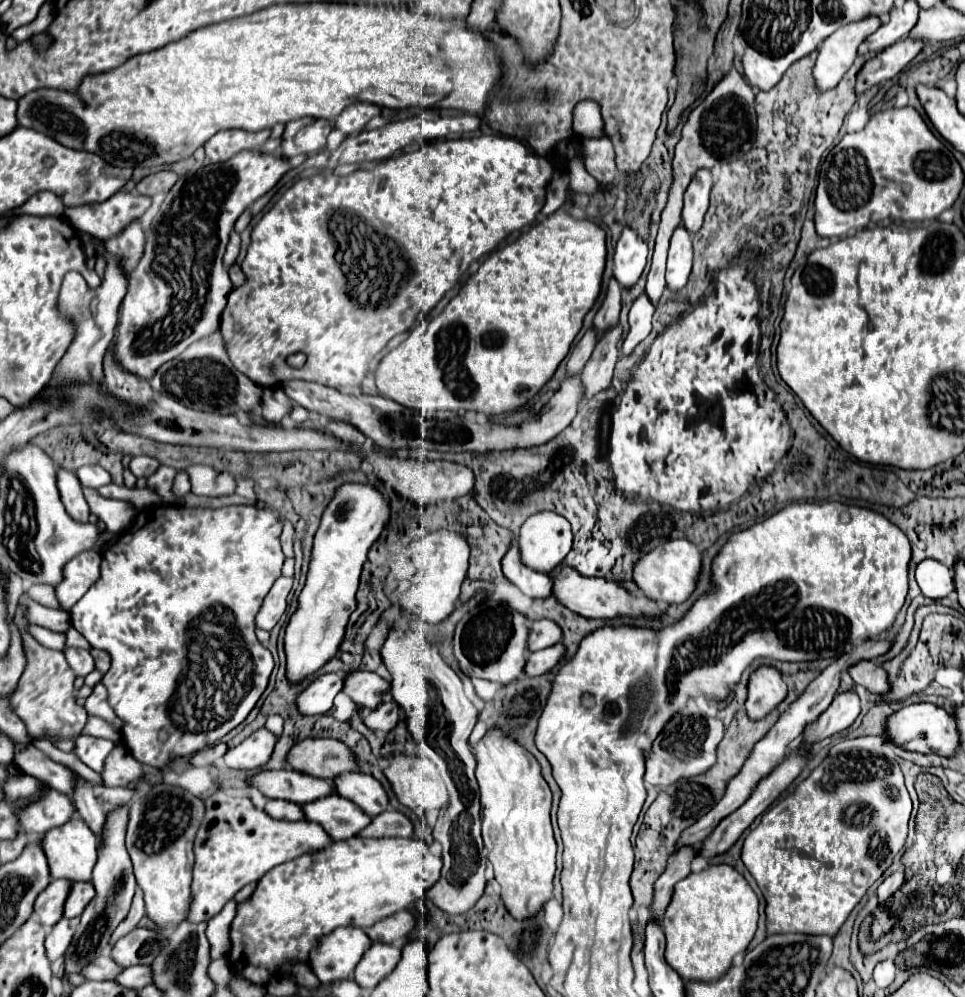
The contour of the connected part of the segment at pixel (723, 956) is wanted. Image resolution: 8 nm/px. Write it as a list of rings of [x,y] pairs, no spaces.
[[[710,865],[678,881],[662,917],[666,961],[684,981],[716,981],[732,965],[736,953],[748,949],[758,923],[758,897],[748,881],[730,865]]]

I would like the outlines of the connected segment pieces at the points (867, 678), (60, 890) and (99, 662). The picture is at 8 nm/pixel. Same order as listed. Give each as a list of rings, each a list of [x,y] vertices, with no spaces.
[[[858,661],[848,669],[848,675],[854,679],[856,685],[866,687],[872,693],[888,693],[890,685],[886,679],[886,671],[872,661]]]
[[[56,879],[34,901],[34,913],[40,917],[40,923],[44,927],[52,927],[62,919],[62,901],[66,901],[68,889],[70,889],[70,881]]]
[[[90,649],[94,661],[96,661],[96,669],[100,673],[106,673],[110,669],[110,655],[106,651],[98,651],[98,649]]]

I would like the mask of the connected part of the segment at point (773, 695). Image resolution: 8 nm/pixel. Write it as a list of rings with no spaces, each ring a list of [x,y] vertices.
[[[762,665],[748,679],[746,711],[750,719],[762,719],[786,697],[786,683],[778,669]]]

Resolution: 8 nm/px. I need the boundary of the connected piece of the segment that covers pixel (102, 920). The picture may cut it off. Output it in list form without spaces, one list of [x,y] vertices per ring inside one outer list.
[[[120,805],[112,809],[106,815],[106,823],[102,829],[100,845],[98,845],[98,863],[92,871],[92,885],[96,889],[96,895],[86,905],[84,913],[80,915],[80,925],[74,933],[74,939],[66,951],[66,971],[80,971],[94,959],[98,953],[104,953],[108,949],[108,939],[114,931],[114,927],[126,917],[126,911],[130,909],[130,899],[134,897],[136,879],[132,873],[132,861],[124,845],[126,837],[126,825],[128,825],[128,805]]]

